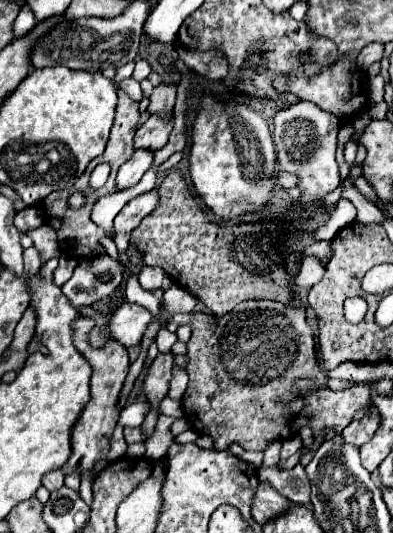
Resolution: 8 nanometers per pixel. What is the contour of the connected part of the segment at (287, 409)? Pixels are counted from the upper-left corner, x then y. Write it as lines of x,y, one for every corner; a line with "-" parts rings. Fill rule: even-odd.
296,296
292,306
272,302
272,300
248,300
238,304
232,312
224,316
212,316
204,312
190,312
190,314
166,314
168,322
176,324
190,324
192,336
188,340
188,388
182,396
182,408
184,418
194,426
194,430
208,434
214,438
216,450
226,450
232,442
238,442
244,450
258,450
264,452
264,448
270,442
290,438
298,434
302,426
312,426
314,440
320,444
330,428
344,430
354,418
356,412
364,410
366,406
372,406
372,396
368,390
368,384
356,384
350,390
334,392
328,384
328,374
320,370
318,358
316,358
316,342
314,332
306,324
304,318
304,306
300,298
-
298,380
312,380
318,384
318,390
310,392
296,392
294,386

